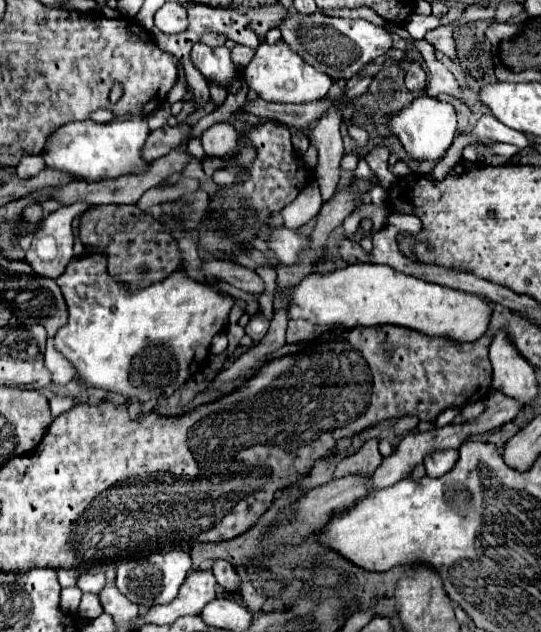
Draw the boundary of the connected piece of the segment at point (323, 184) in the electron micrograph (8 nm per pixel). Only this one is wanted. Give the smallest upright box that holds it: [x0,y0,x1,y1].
[309,110,343,202]

